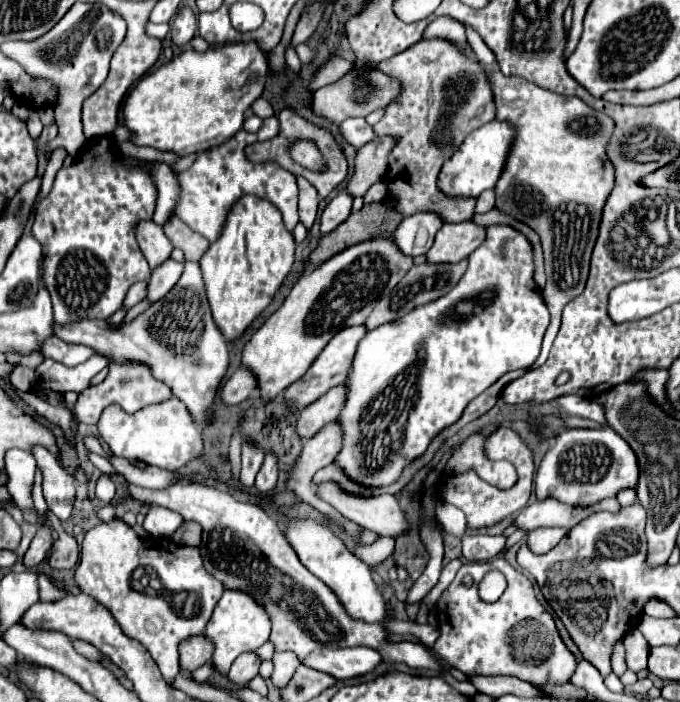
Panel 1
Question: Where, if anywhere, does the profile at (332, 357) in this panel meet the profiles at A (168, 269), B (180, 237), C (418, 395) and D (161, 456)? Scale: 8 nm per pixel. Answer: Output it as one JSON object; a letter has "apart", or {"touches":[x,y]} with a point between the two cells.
{"A":"apart","B":"apart","C":{"touches":[354,355]},"D":"apart"}

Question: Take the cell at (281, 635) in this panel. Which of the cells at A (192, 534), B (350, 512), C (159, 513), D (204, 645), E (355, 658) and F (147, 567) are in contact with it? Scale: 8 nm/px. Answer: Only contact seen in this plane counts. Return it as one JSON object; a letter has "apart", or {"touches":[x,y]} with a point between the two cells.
{"A":{"touches":[199,527]},"B":"apart","C":{"touches":[170,510]},"D":"apart","E":{"touches":[345,647]},"F":{"touches":[208,570]}}

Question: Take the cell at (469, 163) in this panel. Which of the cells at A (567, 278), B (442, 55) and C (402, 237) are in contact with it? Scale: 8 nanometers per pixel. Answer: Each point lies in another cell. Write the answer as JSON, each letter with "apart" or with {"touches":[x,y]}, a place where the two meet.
{"A":{"touches":[511,146]},"B":{"touches":[450,157]},"C":"apart"}

